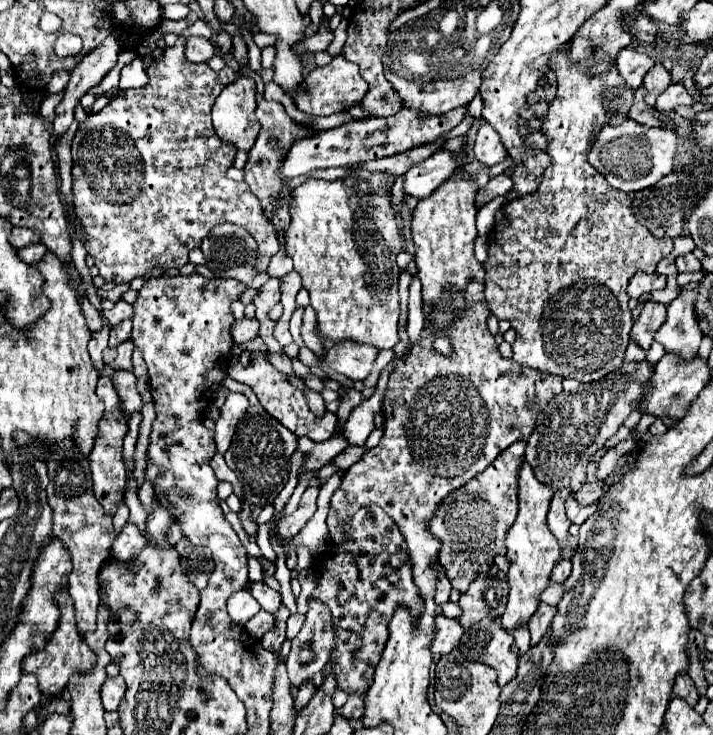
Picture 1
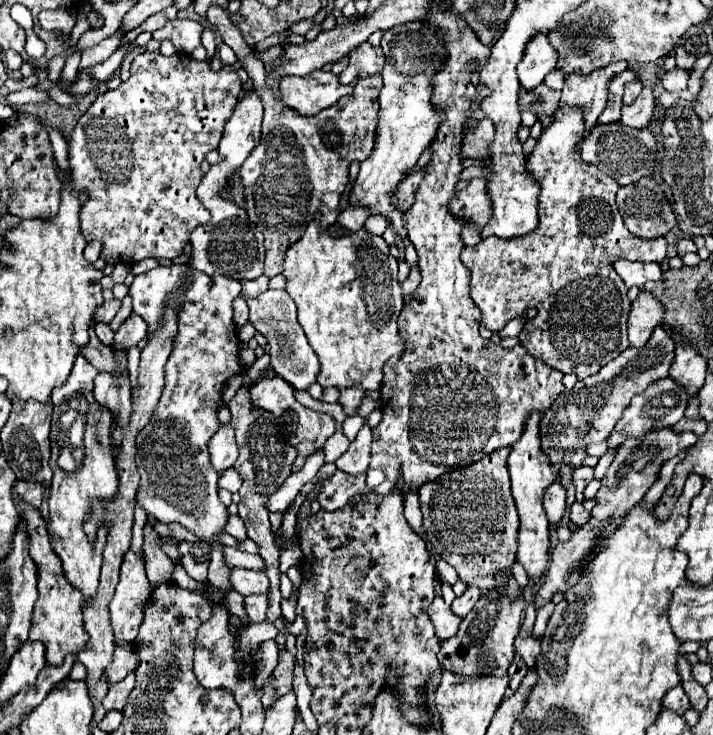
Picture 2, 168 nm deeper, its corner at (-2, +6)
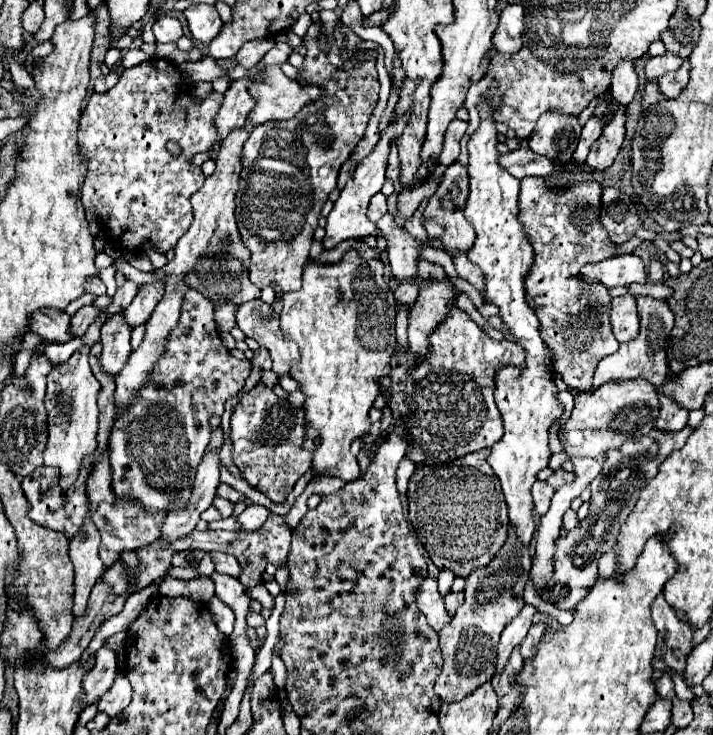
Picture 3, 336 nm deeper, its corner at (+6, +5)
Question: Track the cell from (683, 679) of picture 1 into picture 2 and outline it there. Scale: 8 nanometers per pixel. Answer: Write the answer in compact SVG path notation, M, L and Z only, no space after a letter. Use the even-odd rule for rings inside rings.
M681 685L669 689L669 693L663 697L663 709L673 709L683 715L689 707L689 697L685 697L685 689L681 689Z

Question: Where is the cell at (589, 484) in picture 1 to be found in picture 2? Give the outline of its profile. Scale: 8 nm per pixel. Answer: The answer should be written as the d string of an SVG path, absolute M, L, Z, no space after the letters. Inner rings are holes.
M581 465L573 471L573 483L577 487L577 501L583 503L583 489L587 487L587 483L593 479L593 467Z

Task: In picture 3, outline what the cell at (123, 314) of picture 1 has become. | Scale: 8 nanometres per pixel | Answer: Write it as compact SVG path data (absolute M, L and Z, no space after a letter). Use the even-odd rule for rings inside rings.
M83 306L73 318L71 318L71 334L73 336L83 336L89 328L89 324L99 316L99 310L95 306Z

